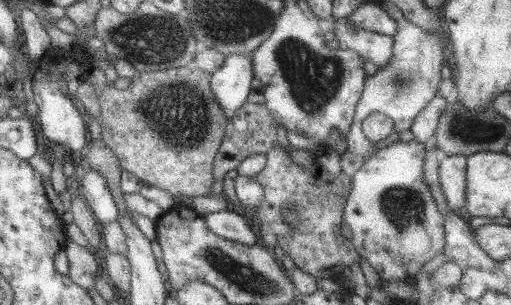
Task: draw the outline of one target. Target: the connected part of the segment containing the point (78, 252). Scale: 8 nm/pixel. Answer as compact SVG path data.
M67 240L62 250L68 261L66 276L79 287L88 289L93 287L93 279L97 273L97 263L86 247L79 247L73 241Z

